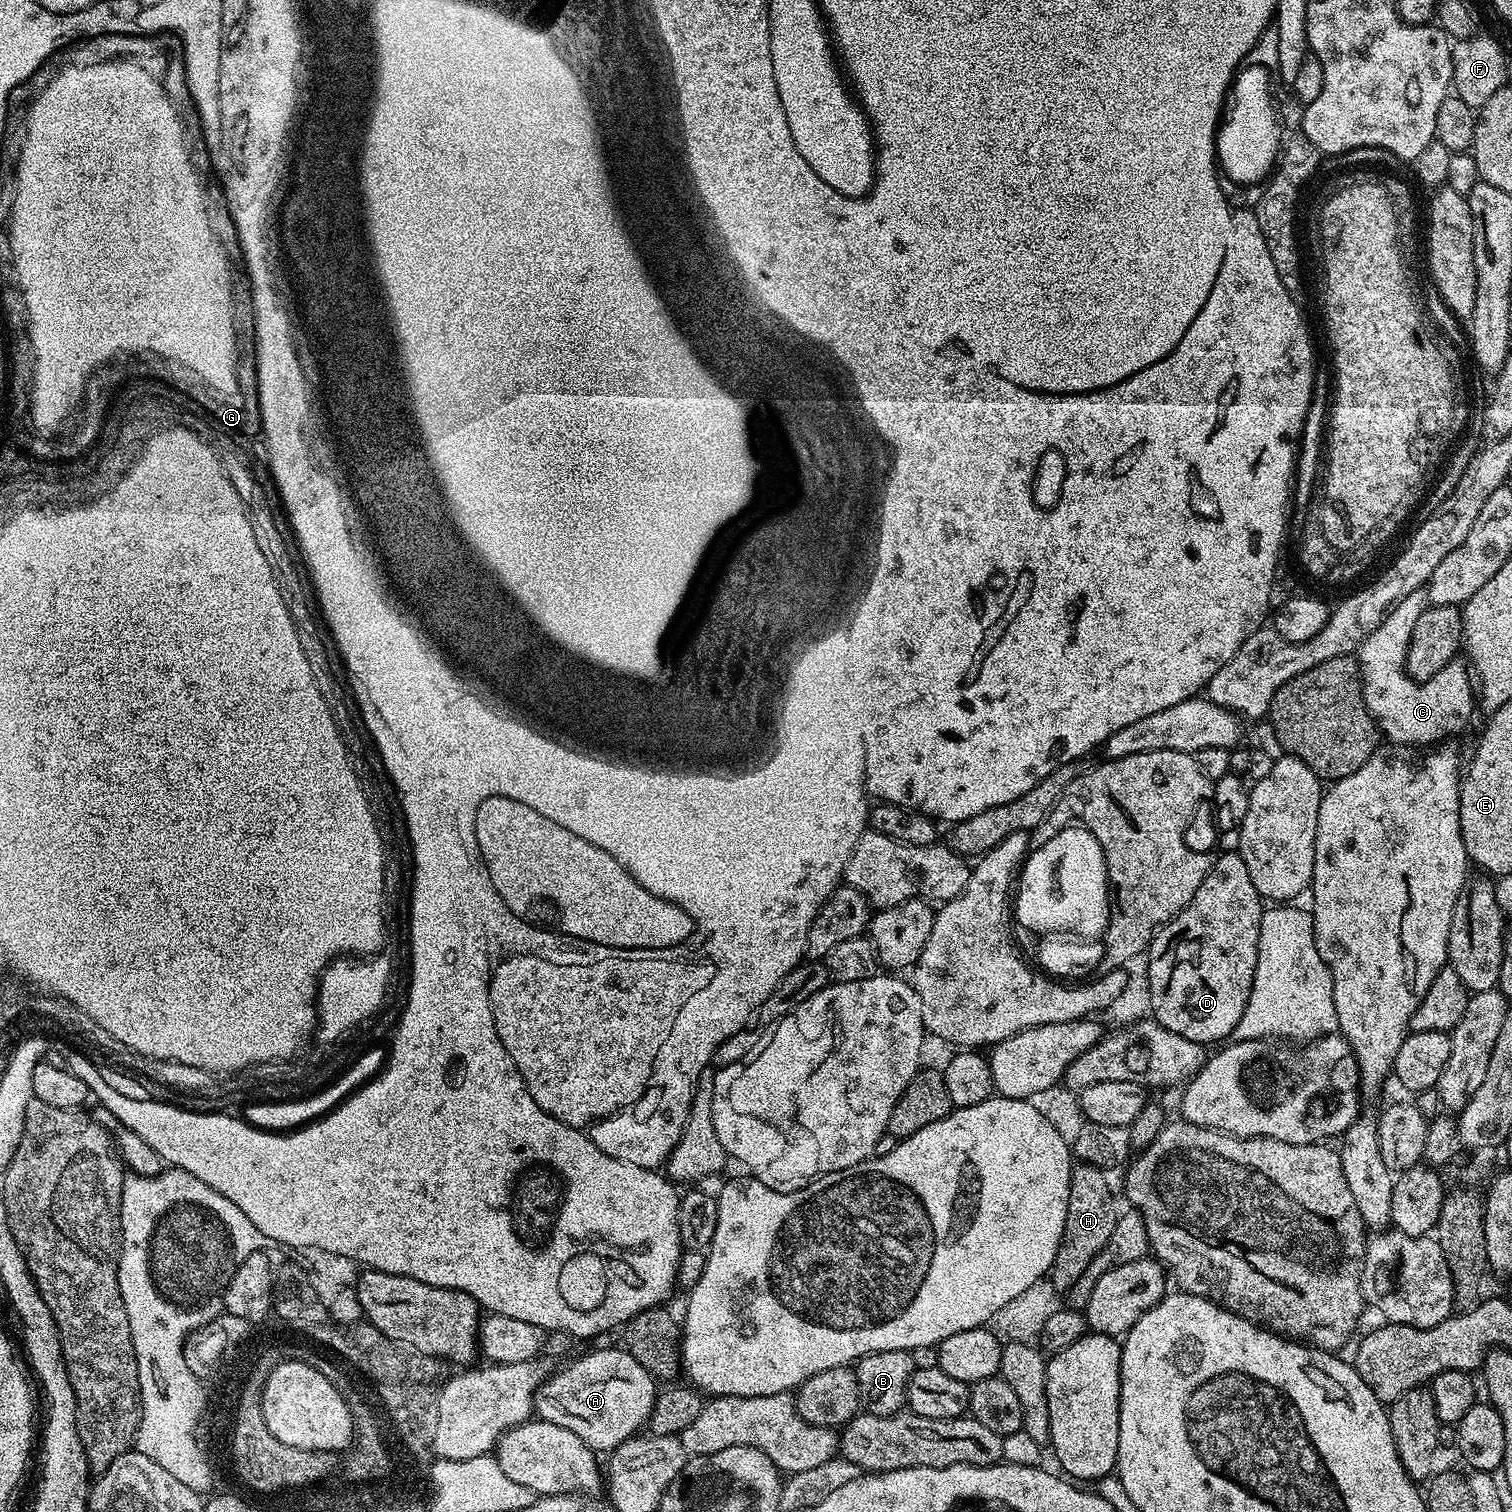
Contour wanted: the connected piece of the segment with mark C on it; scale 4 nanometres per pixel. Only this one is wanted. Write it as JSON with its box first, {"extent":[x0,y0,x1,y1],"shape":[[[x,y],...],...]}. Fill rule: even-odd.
{"extent":[1358,591,1478,746],"shape":[[[1423,591],[1419,592],[1411,592],[1410,594],[1406,594],[1403,596],[1398,603],[1392,605],[1388,610],[1387,616],[1385,616],[1384,621],[1378,626],[1378,630],[1374,630],[1374,634],[1370,634],[1370,638],[1366,638],[1362,642],[1362,646],[1360,647],[1360,651],[1358,653],[1358,663],[1360,666],[1360,681],[1362,682],[1362,694],[1364,695],[1364,701],[1366,702],[1366,710],[1368,713],[1372,715],[1372,719],[1375,720],[1377,729],[1382,733],[1383,739],[1385,741],[1394,743],[1394,744],[1407,744],[1409,746],[1428,746],[1424,744],[1436,744],[1439,745],[1441,742],[1439,740],[1444,740],[1447,736],[1456,736],[1460,731],[1463,730],[1464,727],[1467,726],[1468,723],[1472,720],[1472,711],[1475,708],[1478,708],[1478,696],[1474,691],[1474,680],[1470,675],[1470,668],[1467,663],[1463,659],[1457,658],[1451,660],[1449,664],[1446,666],[1442,666],[1442,670],[1438,670],[1438,674],[1434,674],[1433,677],[1430,677],[1429,680],[1423,680],[1418,682],[1416,680],[1412,680],[1411,677],[1408,676],[1408,672],[1405,668],[1405,664],[1407,662],[1407,646],[1410,642],[1410,634],[1413,633],[1414,622],[1418,619],[1418,614],[1422,614],[1426,607],[1426,596]]]}

